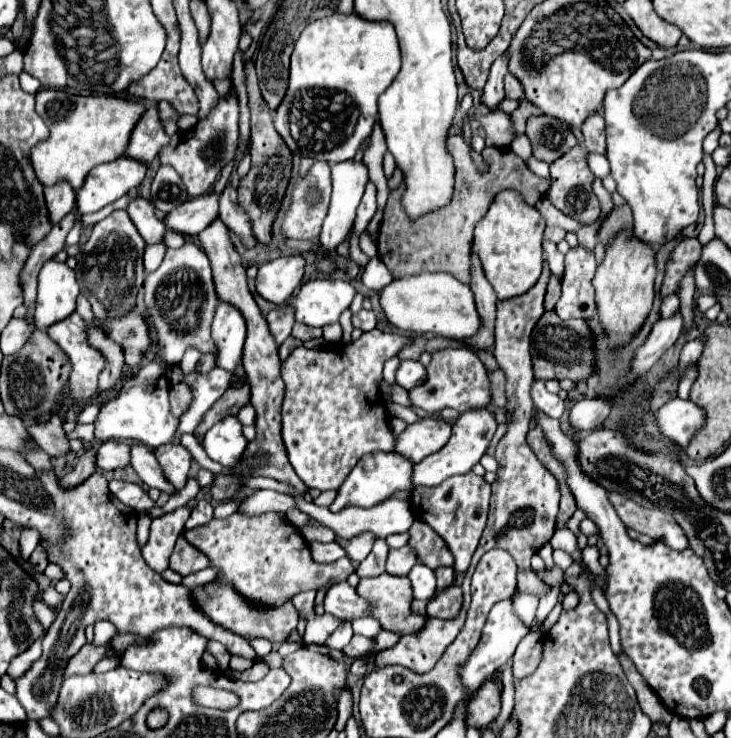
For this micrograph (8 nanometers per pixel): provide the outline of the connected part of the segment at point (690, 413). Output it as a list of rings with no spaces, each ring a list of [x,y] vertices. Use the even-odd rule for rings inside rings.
[[[676,397],[656,411],[656,425],[666,439],[686,447],[692,433],[704,425],[704,411],[692,401]]]

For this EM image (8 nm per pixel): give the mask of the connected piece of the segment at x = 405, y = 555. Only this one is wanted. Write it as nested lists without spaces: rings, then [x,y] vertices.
[[[402,547],[402,549],[390,549],[388,561],[386,561],[386,573],[390,575],[408,575],[410,569],[416,565],[416,553],[412,549]]]

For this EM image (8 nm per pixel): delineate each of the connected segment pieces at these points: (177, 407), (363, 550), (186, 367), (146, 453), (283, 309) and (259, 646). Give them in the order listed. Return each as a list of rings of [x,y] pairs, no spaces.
[[[184,383],[172,385],[168,395],[170,395],[170,411],[172,411],[172,413],[176,413],[176,417],[180,417],[180,413],[188,407],[188,401],[190,401],[188,385],[184,385]]]
[[[362,533],[350,540],[336,535],[335,541],[347,552],[348,557],[355,562],[362,562],[370,553],[376,538],[373,533]]]
[[[188,347],[188,351],[184,353],[184,357],[182,357],[182,361],[180,361],[180,367],[182,367],[182,371],[184,371],[184,373],[192,371],[192,369],[196,367],[198,359],[200,359],[200,351],[198,351],[196,347]]]
[[[132,443],[130,455],[132,455],[132,461],[130,461],[130,463],[132,463],[134,471],[138,473],[138,477],[140,477],[146,485],[156,487],[156,489],[166,491],[166,493],[174,493],[174,491],[176,491],[176,489],[172,489],[172,485],[168,485],[168,483],[164,481],[164,475],[160,473],[160,465],[158,465],[154,453],[152,453],[146,445],[142,445],[142,443]]]
[[[288,303],[272,309],[268,315],[266,315],[266,321],[270,325],[270,333],[274,335],[276,339],[276,345],[280,347],[282,341],[290,335],[292,331],[292,325],[294,325],[294,311],[288,307]]]
[[[262,637],[250,639],[250,645],[252,645],[252,649],[254,649],[260,657],[266,657],[266,655],[272,651],[272,643],[270,643],[268,639],[262,639]]]

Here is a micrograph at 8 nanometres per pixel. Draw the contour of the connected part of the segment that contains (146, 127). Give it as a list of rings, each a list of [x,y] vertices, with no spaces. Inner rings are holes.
[[[148,101],[148,111],[140,119],[140,125],[132,131],[132,141],[128,145],[128,157],[136,157],[138,161],[150,163],[168,143],[170,137],[164,131],[156,101]]]

